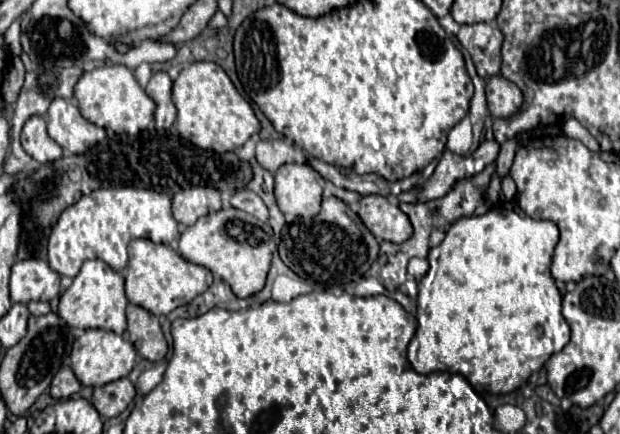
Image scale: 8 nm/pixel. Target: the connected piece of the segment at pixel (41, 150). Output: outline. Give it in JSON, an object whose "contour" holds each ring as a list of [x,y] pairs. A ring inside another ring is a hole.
{"contour":[[[31,116],[21,132],[21,144],[29,156],[33,156],[37,162],[47,164],[57,158],[61,158],[61,146],[49,138],[45,128],[45,118]]]}

